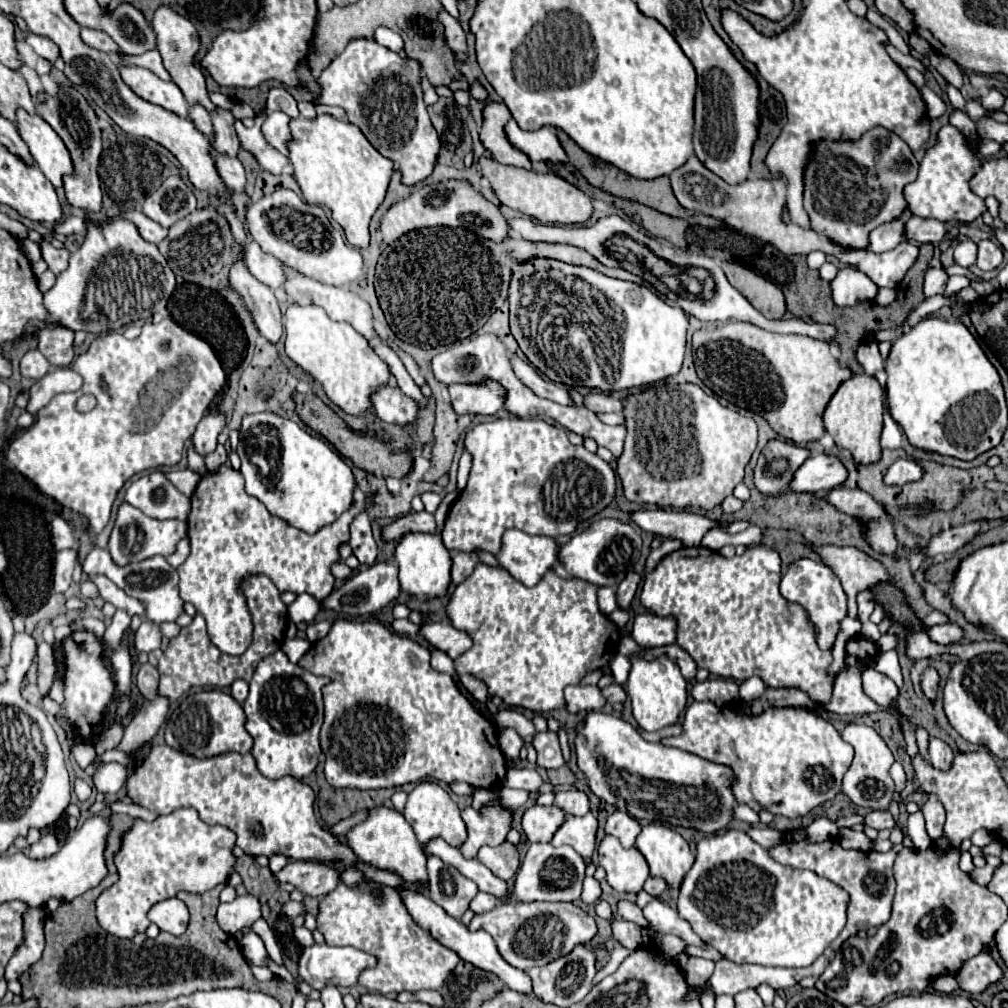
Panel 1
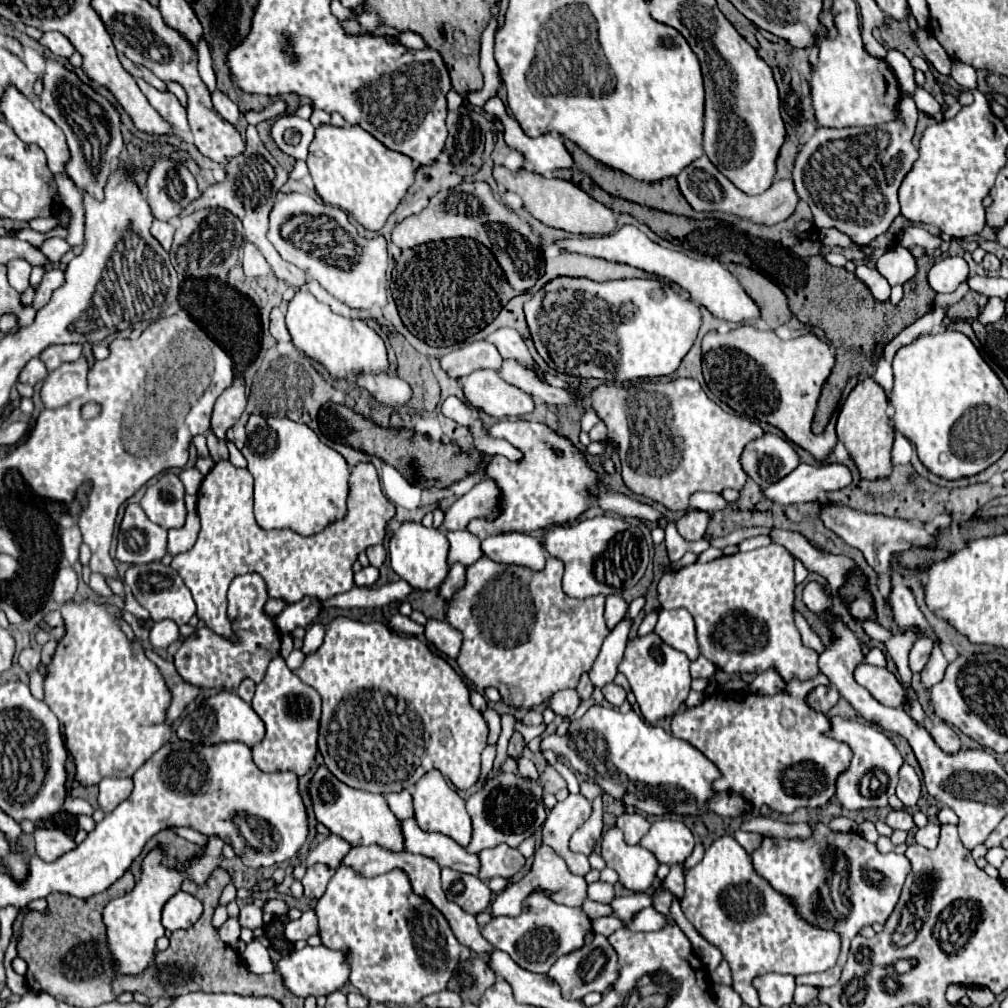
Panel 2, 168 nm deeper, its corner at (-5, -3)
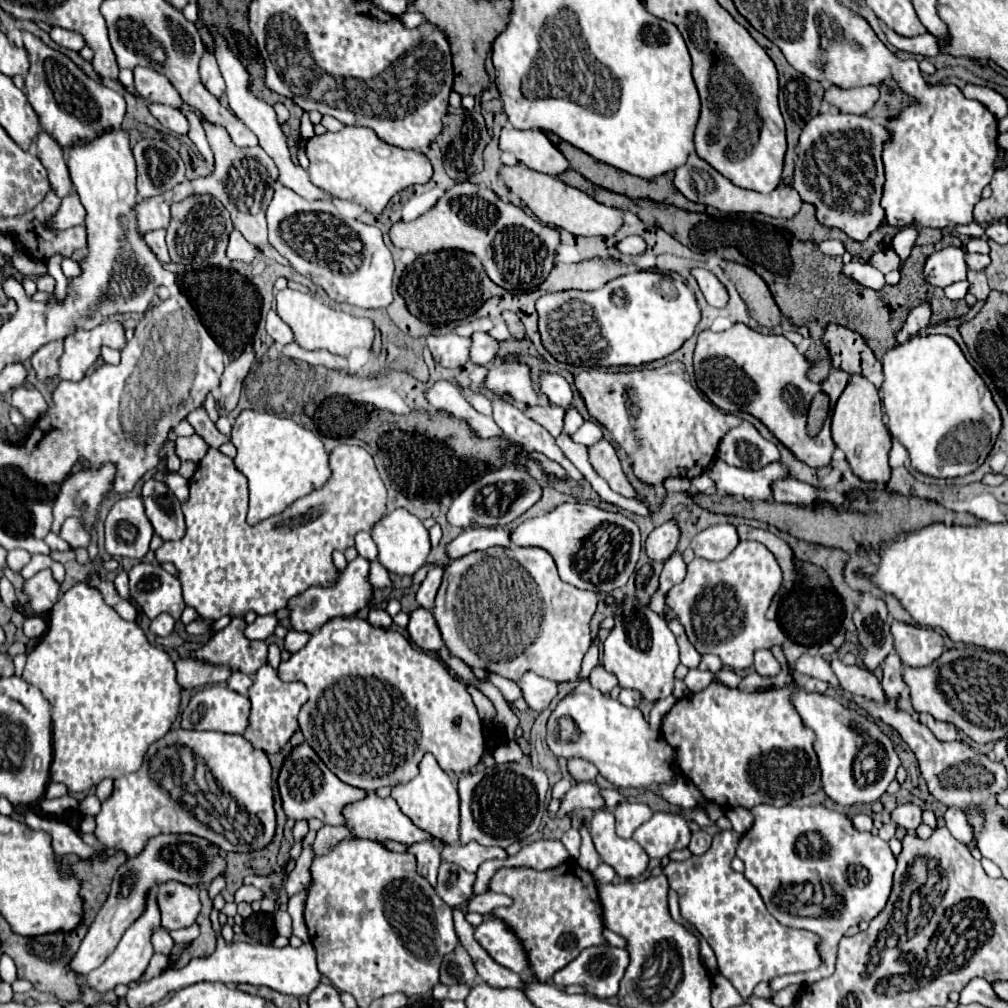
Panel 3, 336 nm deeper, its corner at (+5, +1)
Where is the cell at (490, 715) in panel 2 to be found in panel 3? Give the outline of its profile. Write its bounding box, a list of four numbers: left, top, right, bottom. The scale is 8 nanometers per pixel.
[494,743,524,763]

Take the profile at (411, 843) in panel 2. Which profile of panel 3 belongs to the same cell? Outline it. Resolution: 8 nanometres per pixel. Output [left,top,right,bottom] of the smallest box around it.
[344,791,442,847]

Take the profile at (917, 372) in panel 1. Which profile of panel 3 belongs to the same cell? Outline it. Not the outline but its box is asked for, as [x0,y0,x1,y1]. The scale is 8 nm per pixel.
[880,335,1002,477]

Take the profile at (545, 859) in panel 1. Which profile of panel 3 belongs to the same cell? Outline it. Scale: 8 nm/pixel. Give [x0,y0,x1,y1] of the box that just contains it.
[468,891,512,915]

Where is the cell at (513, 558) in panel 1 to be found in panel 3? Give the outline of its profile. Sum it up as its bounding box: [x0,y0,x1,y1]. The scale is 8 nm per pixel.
[446,527,510,559]

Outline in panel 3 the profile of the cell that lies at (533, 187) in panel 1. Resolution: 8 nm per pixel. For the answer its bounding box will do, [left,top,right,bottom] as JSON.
[500,165,622,237]

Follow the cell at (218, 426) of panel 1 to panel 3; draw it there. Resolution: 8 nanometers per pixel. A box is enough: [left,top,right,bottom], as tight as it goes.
[218,345,256,411]

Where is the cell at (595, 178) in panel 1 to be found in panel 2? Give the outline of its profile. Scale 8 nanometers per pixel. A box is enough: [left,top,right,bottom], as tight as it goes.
[564,139,696,217]

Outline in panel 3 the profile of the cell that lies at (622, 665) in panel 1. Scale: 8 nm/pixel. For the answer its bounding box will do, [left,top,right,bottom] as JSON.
[546,679,678,787]

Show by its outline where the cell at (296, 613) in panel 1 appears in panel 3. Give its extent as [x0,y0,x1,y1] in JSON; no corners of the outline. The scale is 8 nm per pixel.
[244,615,276,639]

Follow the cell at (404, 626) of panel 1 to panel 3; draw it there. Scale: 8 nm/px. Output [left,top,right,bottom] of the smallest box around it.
[368,609,392,629]

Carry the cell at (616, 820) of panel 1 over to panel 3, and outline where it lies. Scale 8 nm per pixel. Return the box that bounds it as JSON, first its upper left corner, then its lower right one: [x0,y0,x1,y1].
[616,801,652,839]

